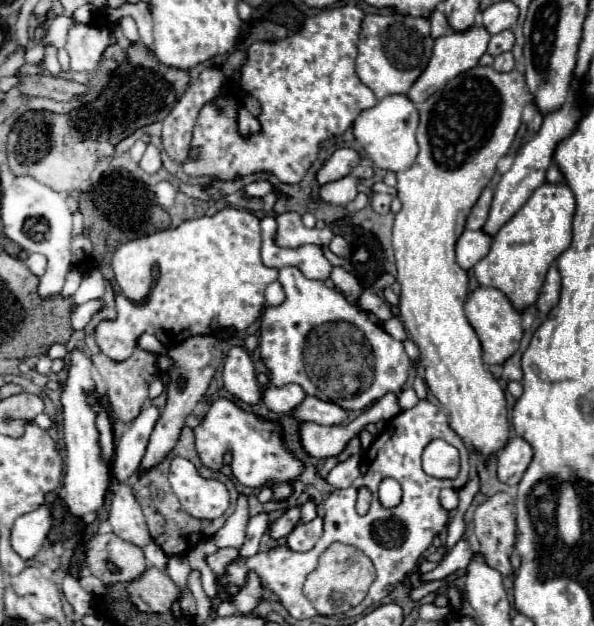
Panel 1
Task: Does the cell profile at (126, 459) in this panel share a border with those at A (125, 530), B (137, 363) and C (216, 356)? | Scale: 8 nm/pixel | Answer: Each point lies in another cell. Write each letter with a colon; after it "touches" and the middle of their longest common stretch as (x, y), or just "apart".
A: touches (116, 479)
B: touches (137, 416)
C: touches (148, 441)

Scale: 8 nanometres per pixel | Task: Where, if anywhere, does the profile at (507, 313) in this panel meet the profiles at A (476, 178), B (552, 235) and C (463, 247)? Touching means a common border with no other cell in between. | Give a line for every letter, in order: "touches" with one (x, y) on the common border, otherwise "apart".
A: touches (474, 330)
B: touches (507, 297)
C: apart

